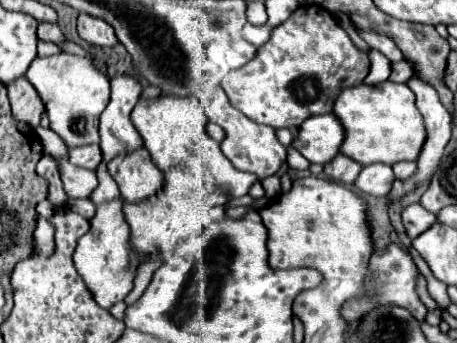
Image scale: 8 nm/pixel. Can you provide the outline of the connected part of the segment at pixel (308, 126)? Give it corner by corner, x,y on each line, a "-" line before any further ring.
320,114
308,118
304,126
300,126
292,148
296,148
308,162
326,164
338,152
344,140
344,128
334,114

